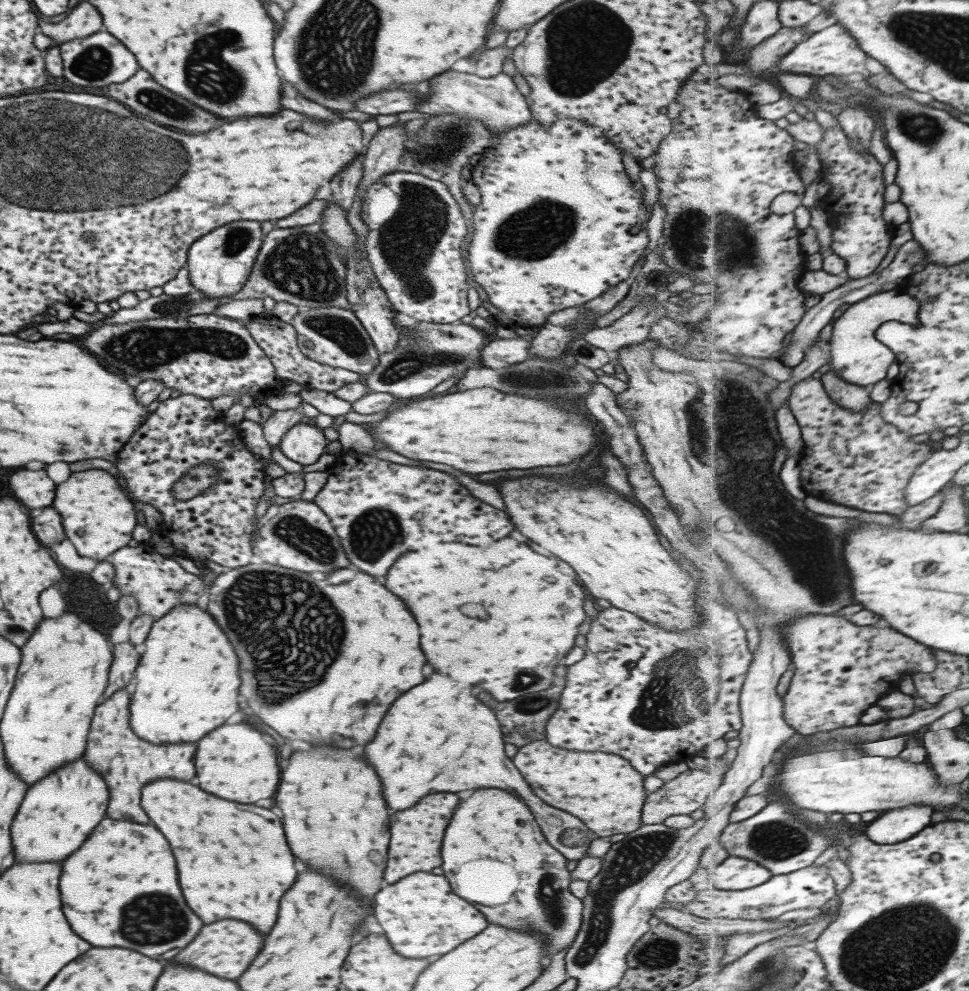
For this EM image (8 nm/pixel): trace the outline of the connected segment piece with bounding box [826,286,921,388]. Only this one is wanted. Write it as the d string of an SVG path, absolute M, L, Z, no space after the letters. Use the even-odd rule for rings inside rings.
M901 286L881 291L857 304L850 305L833 324L831 341L827 343L831 353L830 366L844 381L871 388L887 378L889 366L897 360L895 352L877 337L878 328L889 321L916 322L921 303L913 295L904 293Z

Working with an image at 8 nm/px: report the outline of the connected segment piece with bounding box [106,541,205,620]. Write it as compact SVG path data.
M145 541L138 542L135 547L124 546L115 552L112 552L107 558L113 568L115 574L110 584L116 584L119 588L120 596L129 595L137 601L138 614L149 615L153 620L160 619L166 612L169 612L177 605L195 605L195 601L203 594L203 586L205 585L201 577L191 574L179 567L179 564L168 556L163 556L154 551Z

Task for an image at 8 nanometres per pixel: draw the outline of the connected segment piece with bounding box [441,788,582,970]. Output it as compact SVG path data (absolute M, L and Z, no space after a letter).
M498 788L471 792L471 796L461 800L451 814L451 822L445 828L441 844L441 860L441 872L447 878L451 890L467 902L473 902L471 906L475 906L487 918L487 922L517 932L535 934L543 940L546 948L540 960L542 970L556 952L573 944L582 919L582 902L569 893L566 858L545 840L529 808L521 804L519 798Z

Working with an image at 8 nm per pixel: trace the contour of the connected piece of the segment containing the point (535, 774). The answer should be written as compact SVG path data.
M541 739L518 747L511 762L537 798L573 814L597 837L627 834L641 826L641 807L646 797L644 776L620 756L560 749Z

